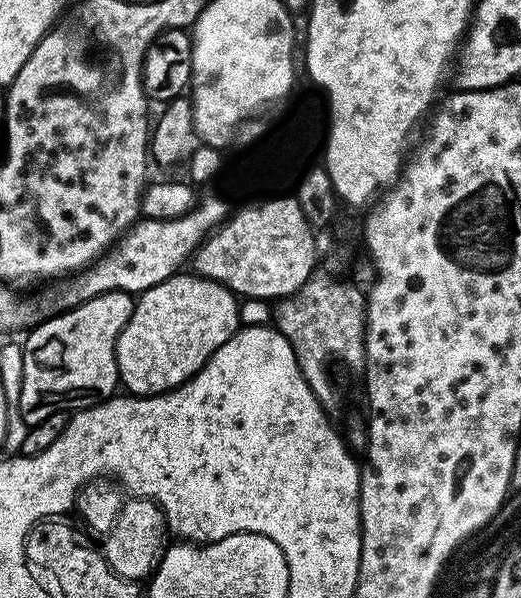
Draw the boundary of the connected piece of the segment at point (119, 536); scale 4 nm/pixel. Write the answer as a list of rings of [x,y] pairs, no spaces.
[[[131,496],[122,503],[110,530],[104,535],[101,553],[113,572],[119,574],[123,580],[141,582],[152,576],[157,568],[167,542],[165,536],[167,537],[167,517],[160,508],[160,504],[149,497]]]

